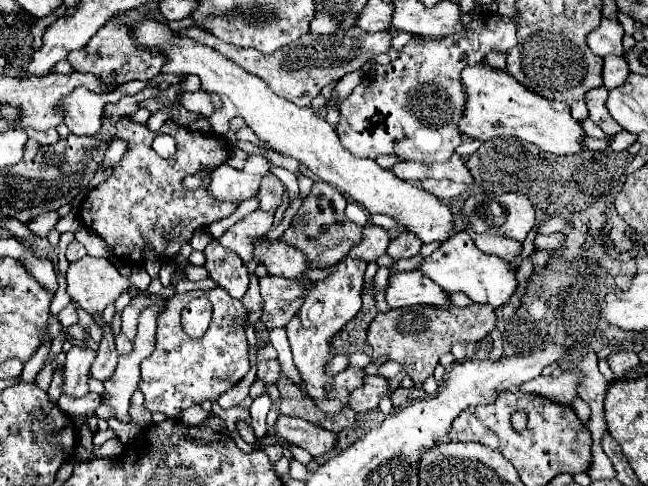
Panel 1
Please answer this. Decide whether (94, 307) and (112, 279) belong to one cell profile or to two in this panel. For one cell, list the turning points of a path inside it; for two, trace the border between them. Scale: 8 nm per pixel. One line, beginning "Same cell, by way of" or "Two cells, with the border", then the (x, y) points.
Same cell, by way of (97, 292)

